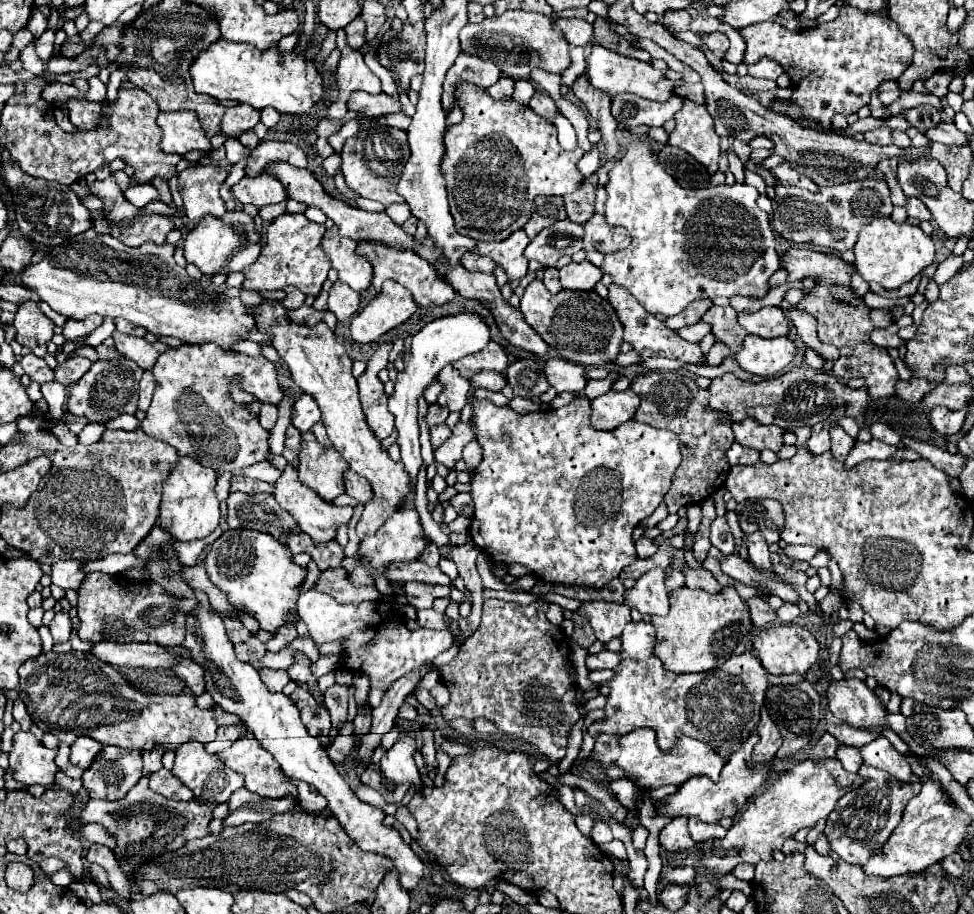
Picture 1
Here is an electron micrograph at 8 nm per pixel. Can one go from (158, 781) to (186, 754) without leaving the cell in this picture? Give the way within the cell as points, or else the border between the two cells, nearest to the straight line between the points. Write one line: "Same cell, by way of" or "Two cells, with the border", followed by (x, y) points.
Two cells, with the border (172, 771), (172, 773), (187, 788), (189, 788), (189, 790), (192, 790), (192, 793), (194, 794), (194, 799)

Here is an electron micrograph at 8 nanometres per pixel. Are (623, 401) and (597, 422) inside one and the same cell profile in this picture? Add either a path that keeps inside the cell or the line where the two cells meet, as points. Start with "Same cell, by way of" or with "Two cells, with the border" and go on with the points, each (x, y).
Same cell, by way of (610, 416)

